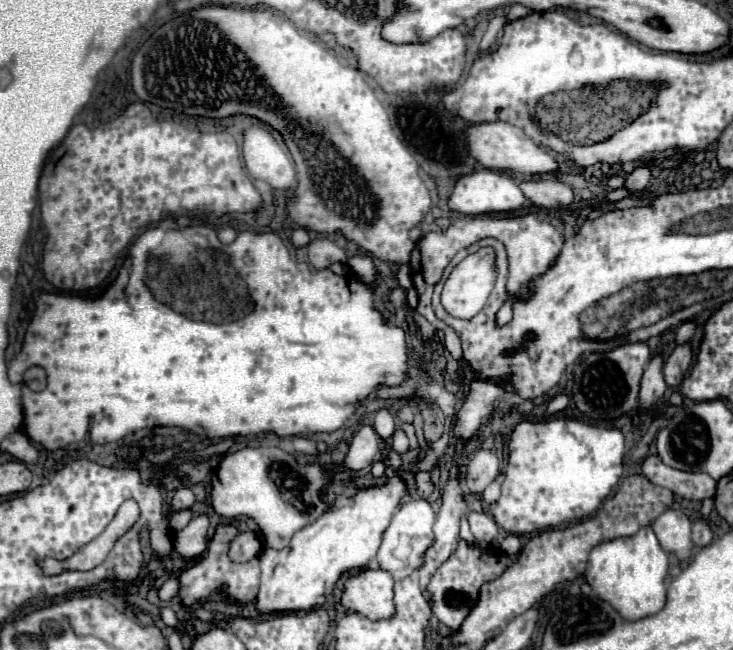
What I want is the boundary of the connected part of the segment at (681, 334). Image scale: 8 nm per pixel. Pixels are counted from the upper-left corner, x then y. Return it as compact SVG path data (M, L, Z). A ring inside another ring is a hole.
M684 322L675 331L675 342L677 345L684 344L688 342L693 333L696 331L696 324L693 322Z

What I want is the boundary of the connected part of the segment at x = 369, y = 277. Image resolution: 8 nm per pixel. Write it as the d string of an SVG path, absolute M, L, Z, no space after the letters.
M352 256L348 260L348 266L356 274L356 278L364 284L374 284L374 280L378 278L378 270L372 256Z

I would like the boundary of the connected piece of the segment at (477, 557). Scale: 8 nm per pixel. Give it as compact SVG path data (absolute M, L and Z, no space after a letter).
M460 538L456 550L450 554L450 558L436 570L436 574L430 578L428 588L424 590L424 596L434 612L434 616L446 624L450 630L458 630L462 620L468 616L470 608L476 604L478 600L478 588L484 582L490 582L494 578L498 578L508 566L512 564L512 558L504 552L492 554L488 550L482 550L480 544L468 544L466 540Z

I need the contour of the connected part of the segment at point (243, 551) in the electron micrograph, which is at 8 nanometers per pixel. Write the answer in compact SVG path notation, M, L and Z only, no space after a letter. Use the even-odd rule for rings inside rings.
M240 532L232 542L228 556L232 562L248 562L256 558L262 550L262 544L254 532Z

